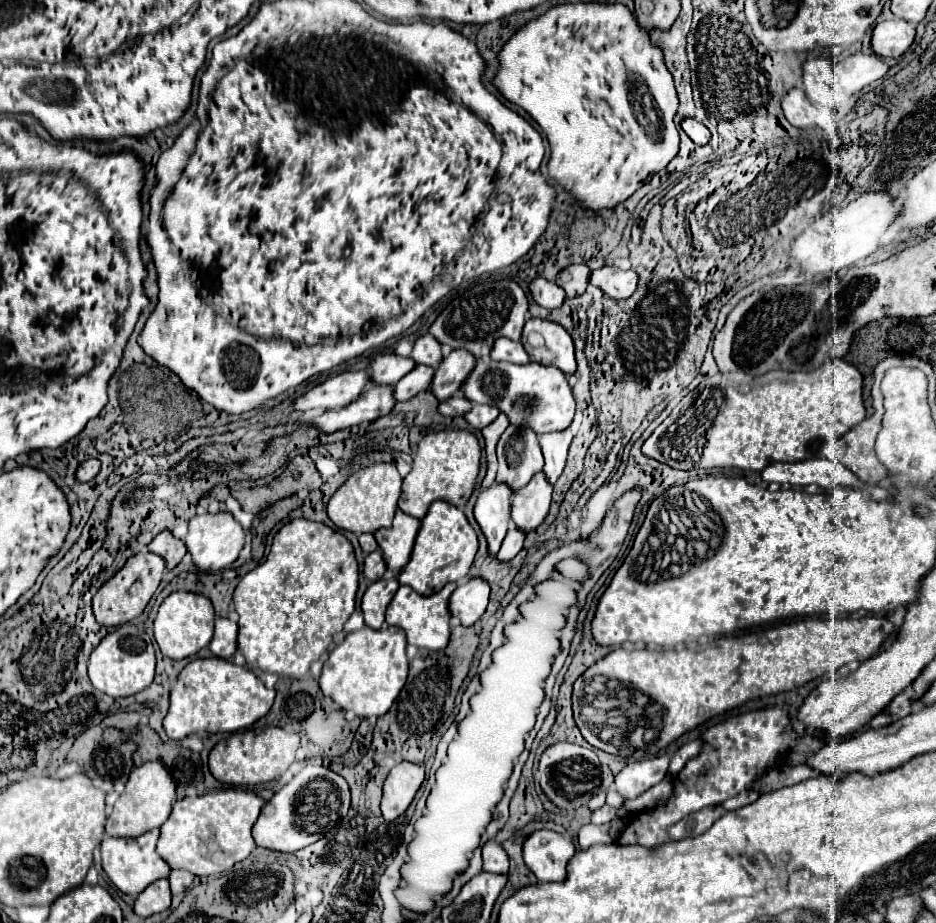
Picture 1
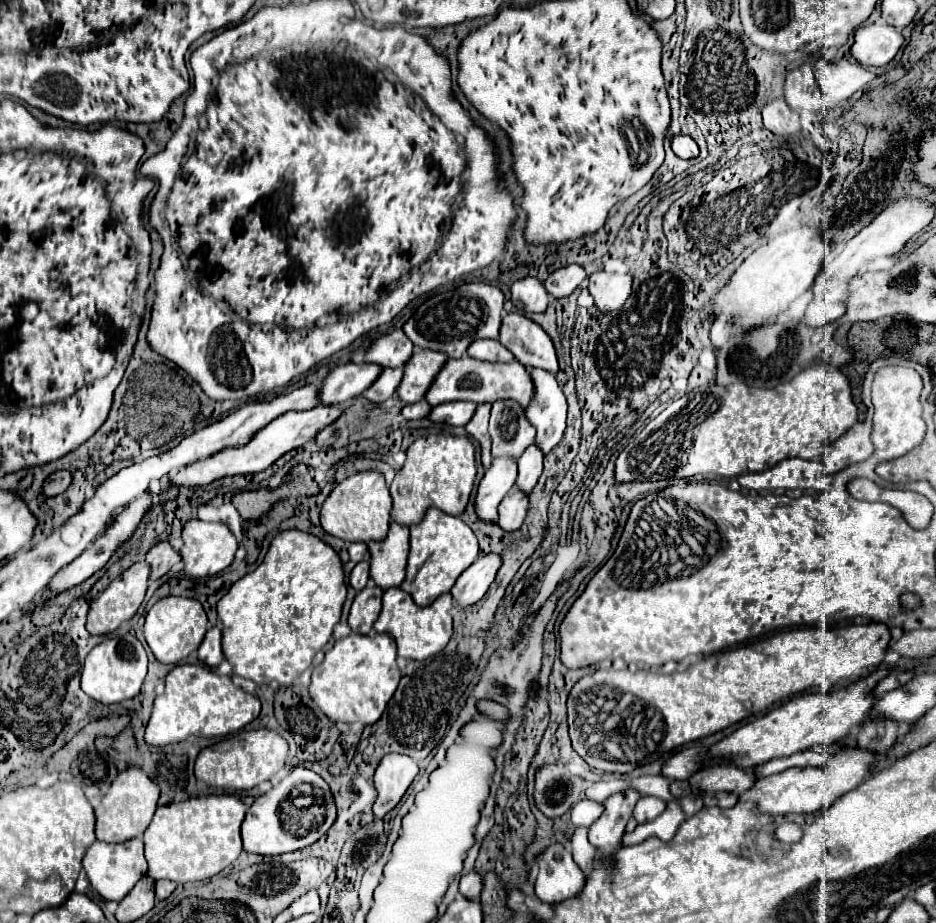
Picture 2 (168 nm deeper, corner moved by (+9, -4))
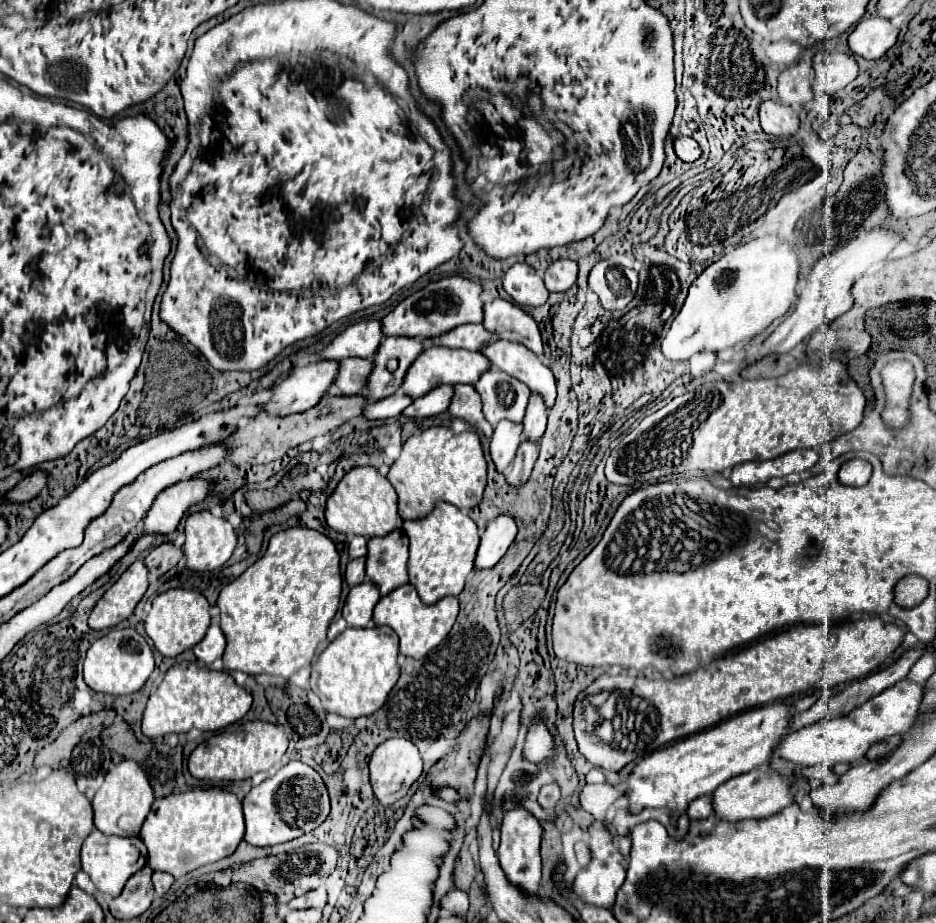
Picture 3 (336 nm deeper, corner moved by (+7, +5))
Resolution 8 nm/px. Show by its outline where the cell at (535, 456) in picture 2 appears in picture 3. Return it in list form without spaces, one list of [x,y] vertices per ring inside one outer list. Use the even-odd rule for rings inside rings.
[[[535,393],[529,397],[529,405],[527,405],[527,413],[523,419],[523,435],[529,439],[537,439],[545,433],[547,427],[547,407],[543,405],[543,401],[539,401],[539,397],[535,397]]]

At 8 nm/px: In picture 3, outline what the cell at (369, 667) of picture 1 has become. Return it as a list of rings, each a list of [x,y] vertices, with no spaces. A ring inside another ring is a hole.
[[[349,627],[337,639],[333,639],[327,649],[317,657],[311,667],[309,687],[321,699],[323,709],[329,713],[351,719],[371,715],[373,711],[383,707],[389,691],[399,679],[397,649],[399,639],[389,627]]]

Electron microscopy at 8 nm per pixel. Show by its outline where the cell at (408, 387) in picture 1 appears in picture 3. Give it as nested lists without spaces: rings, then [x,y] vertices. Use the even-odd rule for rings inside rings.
[[[359,357],[345,359],[339,363],[333,385],[339,387],[341,395],[361,395],[365,377],[371,371],[369,367],[371,367],[371,361],[367,361],[367,359],[359,359]]]

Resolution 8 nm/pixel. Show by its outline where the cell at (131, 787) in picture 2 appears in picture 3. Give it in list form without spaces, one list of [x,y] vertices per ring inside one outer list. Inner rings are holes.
[[[121,761],[105,775],[103,785],[97,789],[91,801],[95,827],[105,835],[137,837],[147,813],[151,811],[151,803],[153,803],[153,791],[143,769],[135,761]]]

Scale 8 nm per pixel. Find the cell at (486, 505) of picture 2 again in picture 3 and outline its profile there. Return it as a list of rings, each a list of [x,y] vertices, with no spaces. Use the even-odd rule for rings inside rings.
[[[499,421],[491,437],[491,459],[497,465],[497,471],[503,471],[515,457],[517,447],[523,439],[523,423]]]

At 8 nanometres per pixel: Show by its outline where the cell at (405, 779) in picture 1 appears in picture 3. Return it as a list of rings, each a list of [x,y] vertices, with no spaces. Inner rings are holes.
[[[387,739],[383,741],[371,755],[369,761],[369,779],[375,793],[375,799],[379,799],[381,805],[393,805],[401,797],[407,795],[411,785],[419,779],[423,771],[423,761],[419,757],[417,747],[407,739]]]

